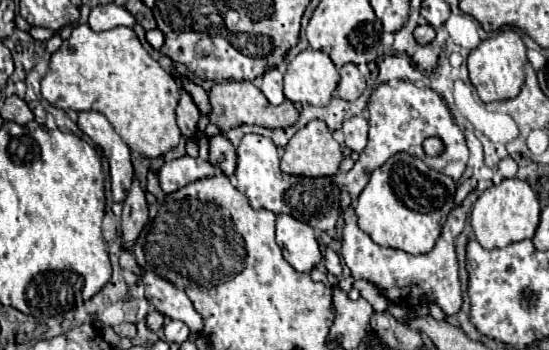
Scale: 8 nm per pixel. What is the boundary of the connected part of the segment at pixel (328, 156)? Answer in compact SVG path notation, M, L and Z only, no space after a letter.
M314 119L288 141L280 169L302 177L330 177L338 171L342 159L342 149L326 123Z

